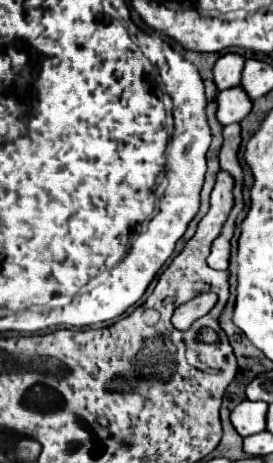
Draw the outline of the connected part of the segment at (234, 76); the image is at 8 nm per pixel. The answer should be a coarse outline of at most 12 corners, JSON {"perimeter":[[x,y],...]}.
{"perimeter":[[225,54],[213,66],[217,90],[239,86],[243,62]]}

